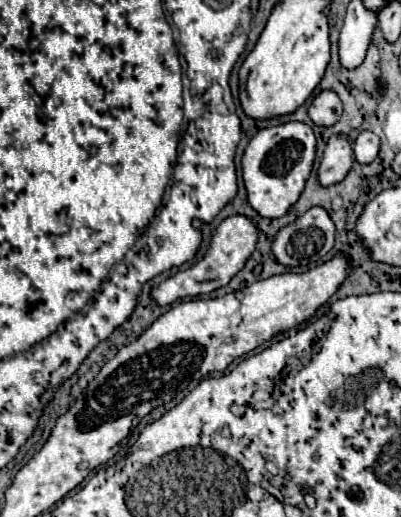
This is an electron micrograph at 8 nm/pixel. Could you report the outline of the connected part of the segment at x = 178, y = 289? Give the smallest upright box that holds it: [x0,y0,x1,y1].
[150,215,256,307]

